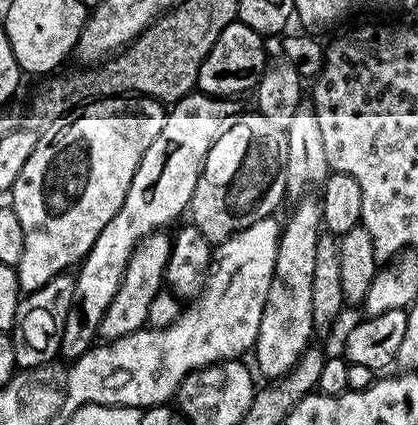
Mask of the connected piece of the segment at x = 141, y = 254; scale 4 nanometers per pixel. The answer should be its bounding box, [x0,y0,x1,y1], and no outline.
[99,230,173,341]

